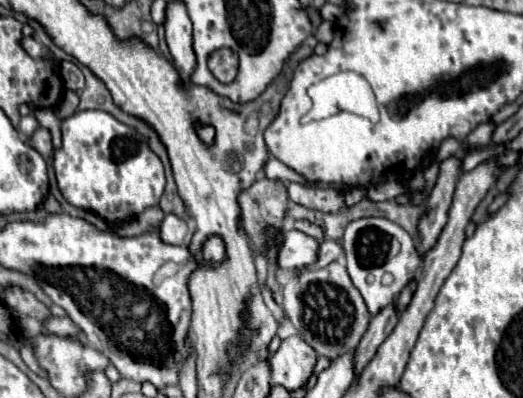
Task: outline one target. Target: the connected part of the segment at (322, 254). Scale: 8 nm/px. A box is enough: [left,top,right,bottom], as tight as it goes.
[312,238,344,270]

